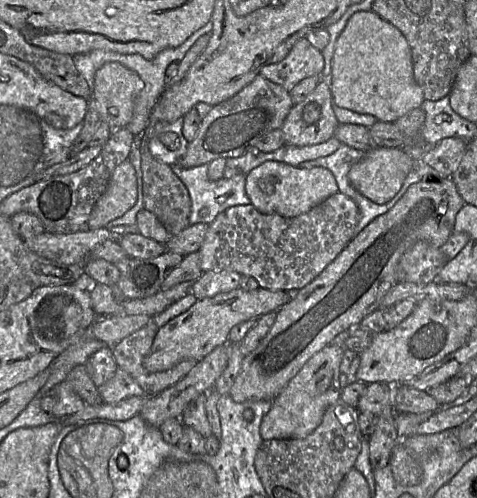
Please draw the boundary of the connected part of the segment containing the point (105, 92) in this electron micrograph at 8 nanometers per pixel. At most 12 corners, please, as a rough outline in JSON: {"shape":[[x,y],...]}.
{"shape":[[119,62],[96,72],[102,122],[126,128],[144,82]]}

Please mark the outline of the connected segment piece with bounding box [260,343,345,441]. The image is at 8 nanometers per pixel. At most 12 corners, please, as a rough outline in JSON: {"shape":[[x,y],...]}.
{"shape":[[344,345],[311,357],[273,399],[260,435],[302,439],[340,399]]}

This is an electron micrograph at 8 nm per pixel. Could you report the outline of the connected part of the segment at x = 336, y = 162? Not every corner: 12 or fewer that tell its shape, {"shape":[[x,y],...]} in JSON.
{"shape":[[342,143],[334,153],[302,162],[298,167],[321,166],[336,178],[339,191],[354,188],[349,170],[365,151]]}

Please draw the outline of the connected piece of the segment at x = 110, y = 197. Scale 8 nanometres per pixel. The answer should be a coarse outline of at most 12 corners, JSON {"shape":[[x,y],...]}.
{"shape":[[115,168],[89,229],[106,227],[137,200],[136,171]]}

